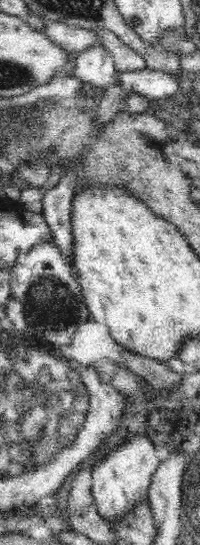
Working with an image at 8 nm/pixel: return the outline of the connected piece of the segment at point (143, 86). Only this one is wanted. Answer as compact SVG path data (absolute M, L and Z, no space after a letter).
M149 67L139 71L118 72L118 84L124 94L136 93L152 99L167 99L175 92L179 92L181 76L168 71L157 71Z

